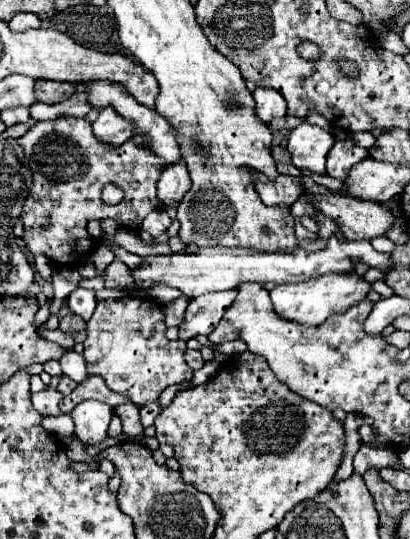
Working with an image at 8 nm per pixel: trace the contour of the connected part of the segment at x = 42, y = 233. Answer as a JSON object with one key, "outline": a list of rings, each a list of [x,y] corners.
{"outline":[[[62,117],[36,123],[18,139],[18,143],[30,161],[34,177],[30,197],[26,197],[20,215],[24,225],[22,239],[32,255],[46,255],[52,261],[60,261],[64,253],[82,253],[82,257],[84,253],[90,253],[94,249],[94,239],[90,237],[86,223],[90,219],[114,215],[112,207],[100,201],[100,189],[108,183],[114,183],[124,191],[126,229],[130,231],[138,231],[144,217],[160,205],[156,199],[156,181],[164,165],[160,157],[154,157],[140,147],[142,137],[134,137],[112,151],[92,135],[92,127],[86,119]]]}

